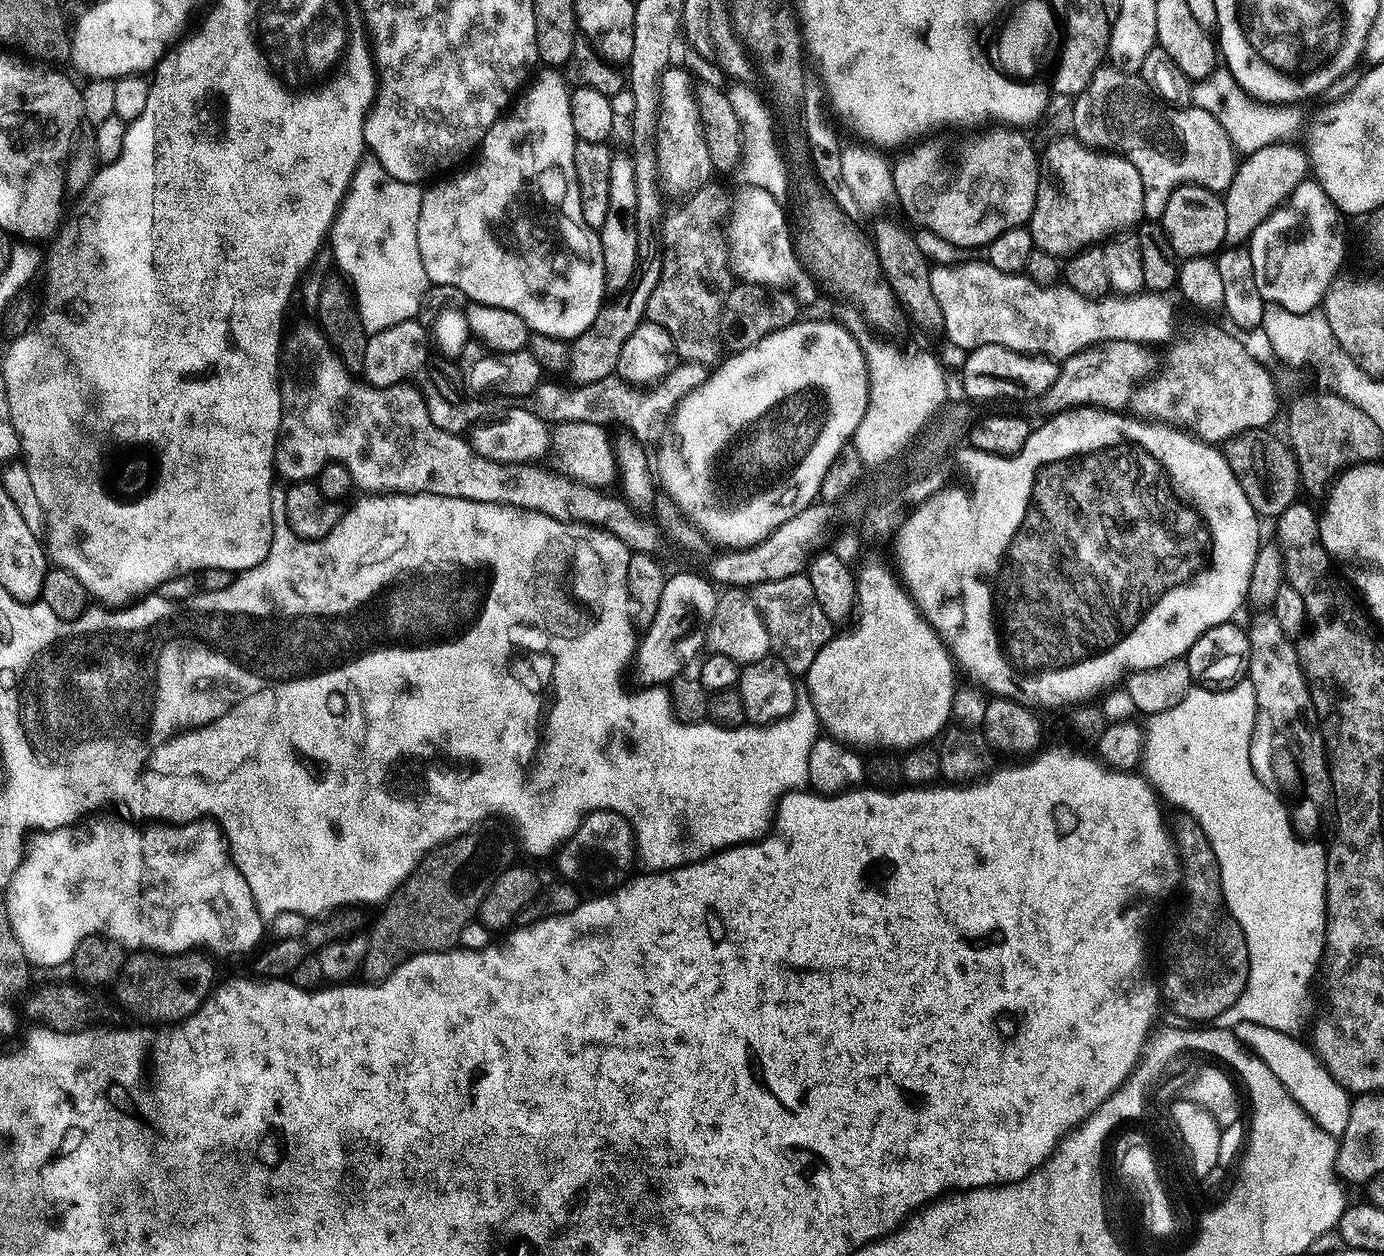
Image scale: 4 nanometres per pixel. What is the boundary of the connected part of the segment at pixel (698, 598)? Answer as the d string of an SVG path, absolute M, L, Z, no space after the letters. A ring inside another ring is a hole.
M676 572L673 576L671 573L665 579L658 614L654 614L652 625L643 629L636 646L634 672L636 668L637 678L644 683L641 685L667 685L685 671L684 667L692 659L695 661L701 655L708 638L708 627L714 618L717 595L711 579L703 580L692 572Z

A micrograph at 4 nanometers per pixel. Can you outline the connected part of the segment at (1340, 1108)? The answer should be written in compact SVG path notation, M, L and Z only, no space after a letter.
M1238 1022L1234 1033L1251 1055L1257 1056L1270 1068L1278 1082L1282 1082L1284 1089L1292 1095L1294 1102L1298 1102L1300 1109L1319 1128L1337 1138L1344 1135L1346 1122L1350 1122L1350 1093L1341 1084L1334 1082L1334 1078L1305 1041L1303 1044L1302 1041L1295 1040L1291 1031L1262 1026L1258 1022Z

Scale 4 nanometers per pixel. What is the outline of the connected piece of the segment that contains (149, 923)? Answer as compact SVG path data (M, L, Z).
M102 814L93 815L91 818L85 818L63 828L36 830L27 837L24 856L20 859L18 870L14 870L12 881L8 883L6 889L8 897L2 900L2 907L8 911L8 921L14 930L14 938L18 938L18 946L22 946L29 965L36 967L37 964L40 968L56 968L59 964L67 965L81 942L91 936L109 936L111 940L123 944L128 950L175 954L207 949L209 953L217 952L220 956L240 956L243 952L250 951L263 938L264 932L266 936L266 921L254 902L254 894L250 894L250 886L246 884L246 878L232 861L232 853L228 847L224 829L216 820L201 818L192 820L189 824L148 822L141 826L131 819L119 820L116 816L98 815Z

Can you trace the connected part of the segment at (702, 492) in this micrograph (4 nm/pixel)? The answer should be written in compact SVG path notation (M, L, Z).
M826 320L797 322L762 338L762 342L746 350L729 355L729 360L721 359L709 371L708 380L702 382L698 390L690 390L690 394L686 394L686 398L682 398L672 412L670 425L672 424L672 432L676 435L676 449L673 452L660 452L657 456L655 453L654 472L663 495L673 500L681 514L709 545L717 544L717 549L720 550L753 548L756 544L761 544L771 532L790 522L790 518L805 515L811 509L808 507L817 503L822 477L830 467L830 462L838 458L842 449L849 447L853 434L858 430L858 422L862 422L862 414L866 414L868 401L867 368L862 350L851 331L836 323Z

